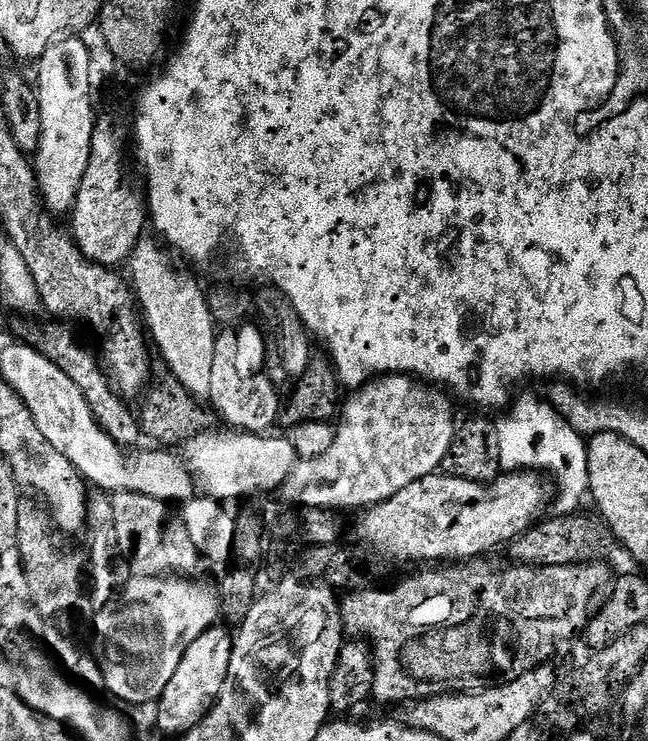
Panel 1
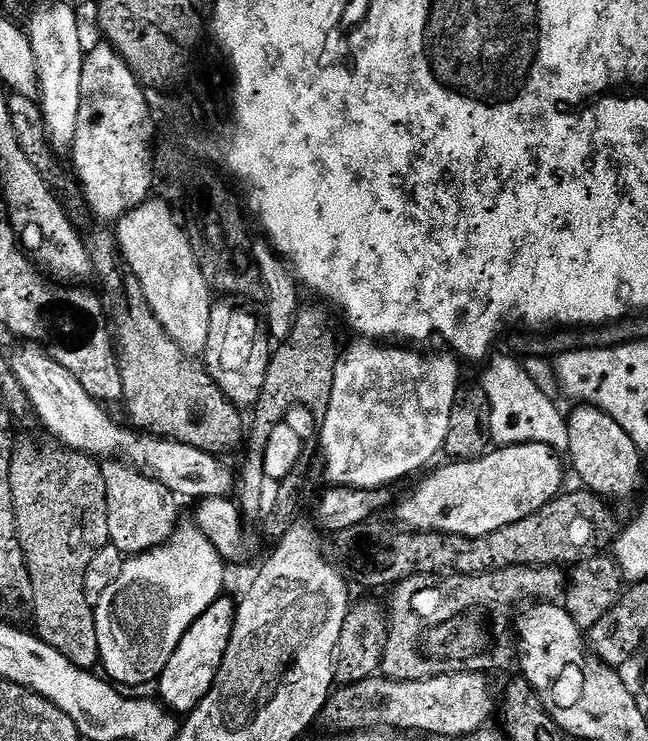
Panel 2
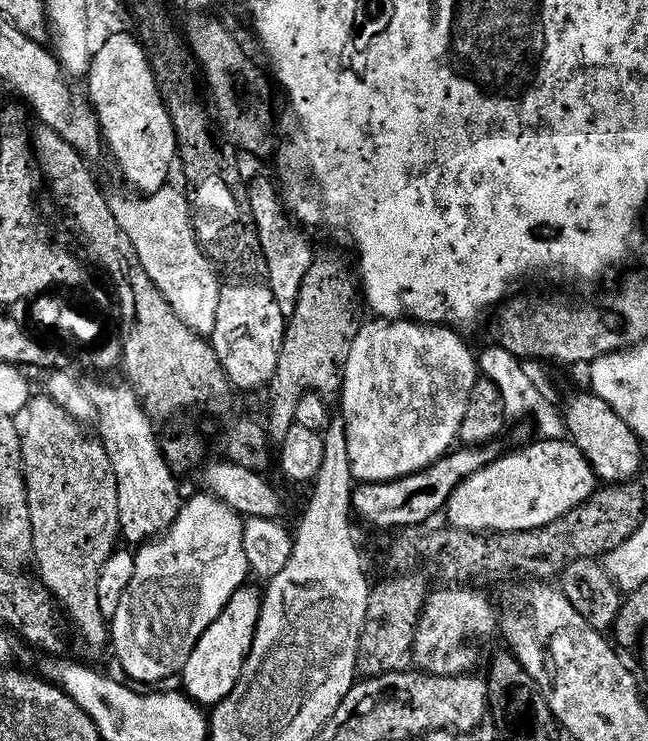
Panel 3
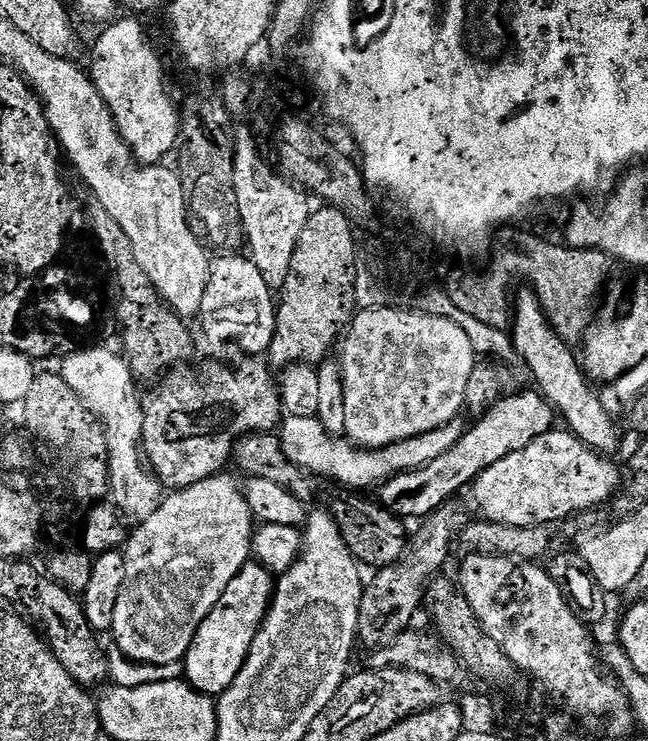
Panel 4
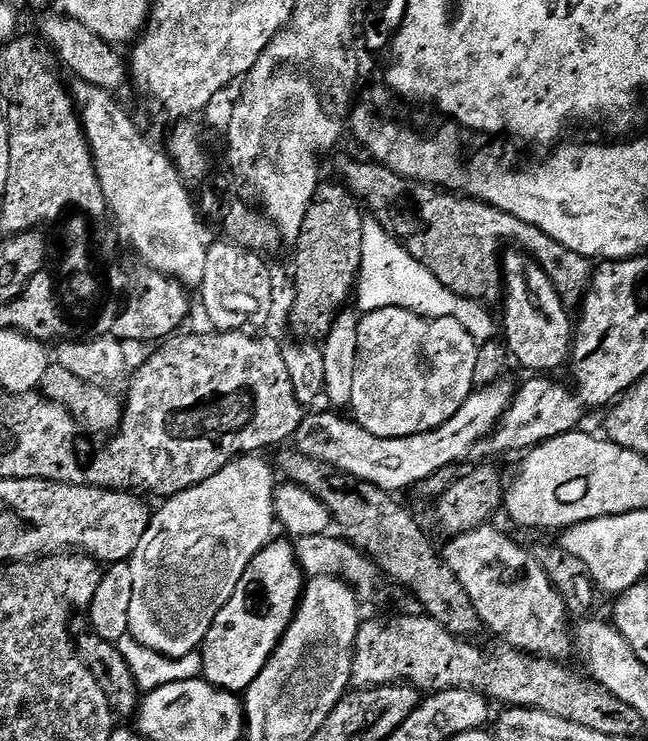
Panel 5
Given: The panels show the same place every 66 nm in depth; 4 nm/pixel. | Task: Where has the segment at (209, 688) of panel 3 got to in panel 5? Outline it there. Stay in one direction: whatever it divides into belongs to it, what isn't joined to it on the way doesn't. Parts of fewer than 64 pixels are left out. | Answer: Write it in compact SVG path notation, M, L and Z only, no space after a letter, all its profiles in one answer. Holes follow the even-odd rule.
M284 540L274 541L269 548L262 549L249 562L248 569L241 574L240 581L236 584L236 589L229 594L228 601L217 610L216 617L213 618L212 625L209 626L208 633L204 636L204 649L200 652L201 658L204 659L203 679L207 680L209 684L215 684L218 688L231 689L236 675L248 668L250 654L261 644L260 636L263 635L263 632L277 632L277 634L284 635L280 631L280 627L288 623L292 600L300 599L302 595L300 576L302 577L302 569L298 563L297 553L294 551L293 545L288 545Z

